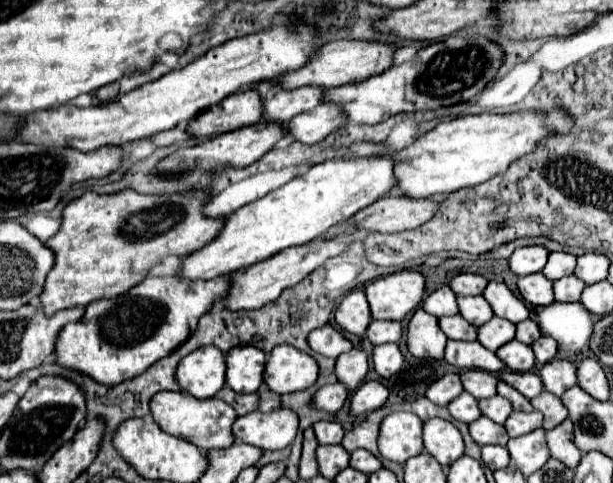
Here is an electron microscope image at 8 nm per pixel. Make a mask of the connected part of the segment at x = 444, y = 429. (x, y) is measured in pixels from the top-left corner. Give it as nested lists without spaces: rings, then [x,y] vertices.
[[[431,419],[423,425],[425,451],[439,461],[441,467],[449,467],[463,455],[461,433],[445,419]]]

